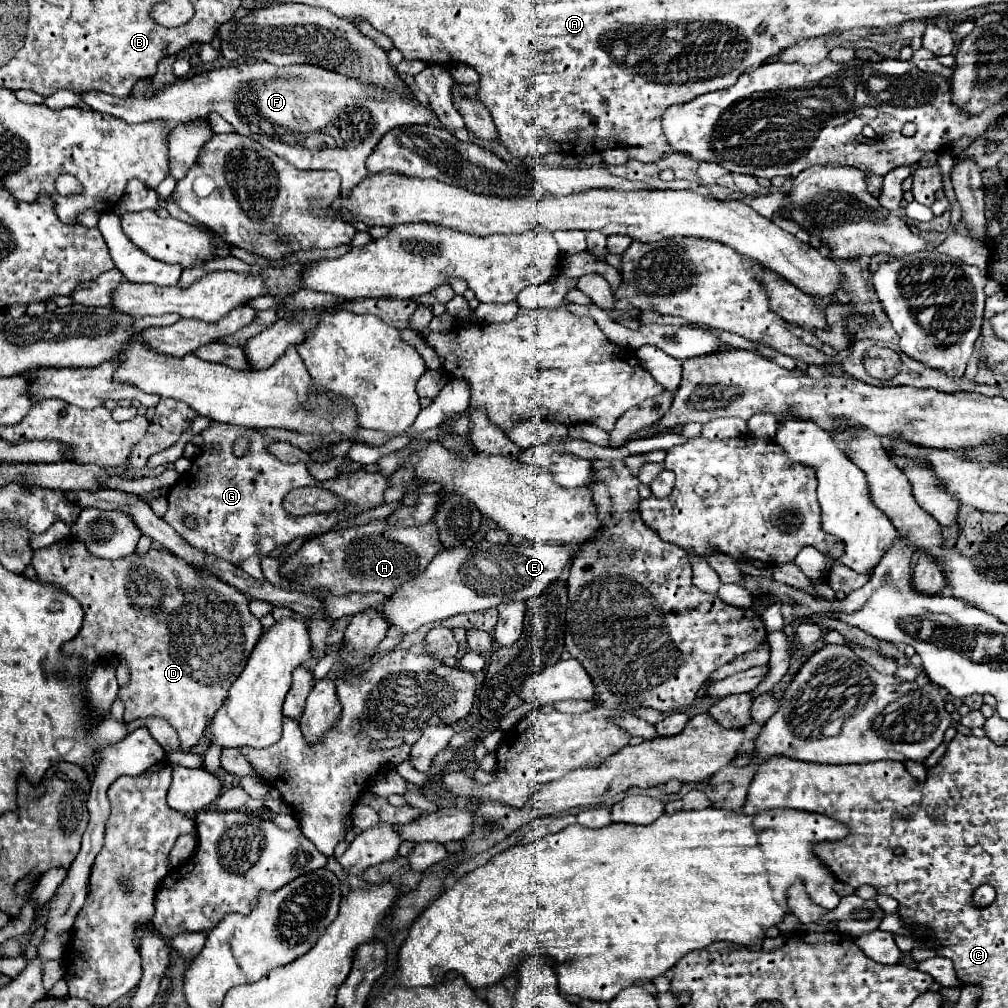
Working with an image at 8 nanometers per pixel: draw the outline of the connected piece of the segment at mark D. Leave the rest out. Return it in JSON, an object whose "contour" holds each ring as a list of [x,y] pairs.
{"contour":[[[67,539],[37,549],[33,555],[33,567],[39,581],[59,585],[63,591],[75,597],[85,611],[81,631],[63,647],[67,655],[79,655],[87,659],[85,671],[109,655],[121,655],[127,659],[131,681],[119,691],[119,697],[125,701],[125,723],[131,723],[139,717],[157,715],[167,719],[177,729],[183,751],[189,751],[193,745],[197,745],[203,729],[223,705],[231,683],[239,677],[251,651],[263,635],[259,619],[249,611],[249,597],[241,591],[235,591],[235,587],[223,583],[217,577],[195,571],[193,565],[169,553],[167,549],[149,549],[143,557],[131,553],[123,559],[107,561],[87,553],[85,543]]]}

